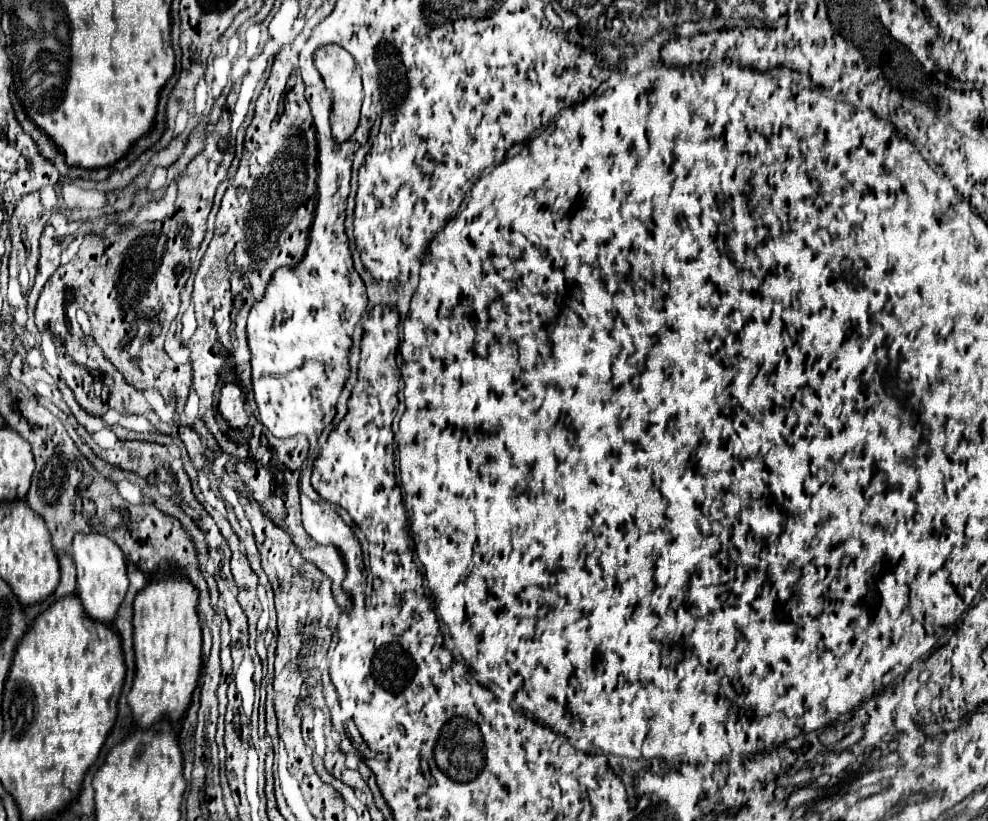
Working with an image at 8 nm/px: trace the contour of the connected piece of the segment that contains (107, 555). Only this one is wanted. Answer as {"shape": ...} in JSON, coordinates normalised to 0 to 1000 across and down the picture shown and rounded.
{"shape":[[[81,650],[73,660],[73,680],[79,694],[79,716],[77,724],[81,726],[85,743],[101,755],[101,758],[113,758],[121,733],[128,726],[130,719],[130,704],[128,704],[128,682],[123,670],[115,658],[103,650]]]}

